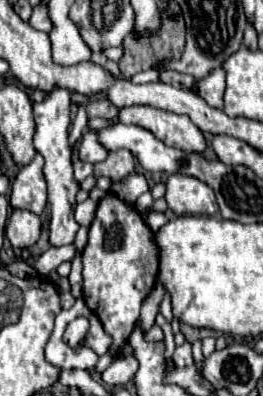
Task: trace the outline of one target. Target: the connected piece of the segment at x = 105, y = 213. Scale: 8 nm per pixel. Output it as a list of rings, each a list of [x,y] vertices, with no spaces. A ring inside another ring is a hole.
[[[108,192],[100,202],[98,202],[98,210],[96,210],[96,218],[90,226],[90,234],[88,234],[88,246],[82,252],[82,260],[84,260],[84,302],[86,306],[100,318],[104,330],[114,338],[114,348],[110,350],[110,354],[114,356],[114,352],[128,340],[132,328],[136,326],[136,320],[140,316],[140,306],[142,300],[148,296],[148,292],[154,288],[156,284],[156,274],[158,274],[158,246],[154,240],[154,232],[146,226],[144,218],[138,214],[138,210],[134,210],[132,204],[120,200],[116,194]]]

